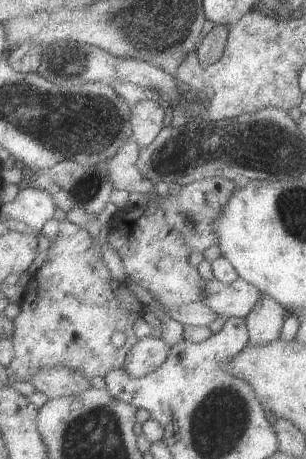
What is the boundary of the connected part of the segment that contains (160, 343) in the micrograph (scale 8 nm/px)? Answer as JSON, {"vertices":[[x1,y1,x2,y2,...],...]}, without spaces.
{"vertices":[[147,337,131,351,124,367,136,377,146,377,164,367,173,347,163,338]]}

